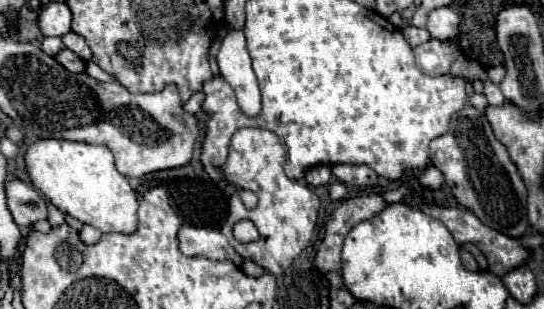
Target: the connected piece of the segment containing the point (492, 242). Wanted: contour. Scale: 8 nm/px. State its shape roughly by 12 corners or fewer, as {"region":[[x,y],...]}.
{"region":[[416,205],[440,219],[456,243],[474,243],[498,277],[520,267],[518,239],[480,223],[472,211]]}

